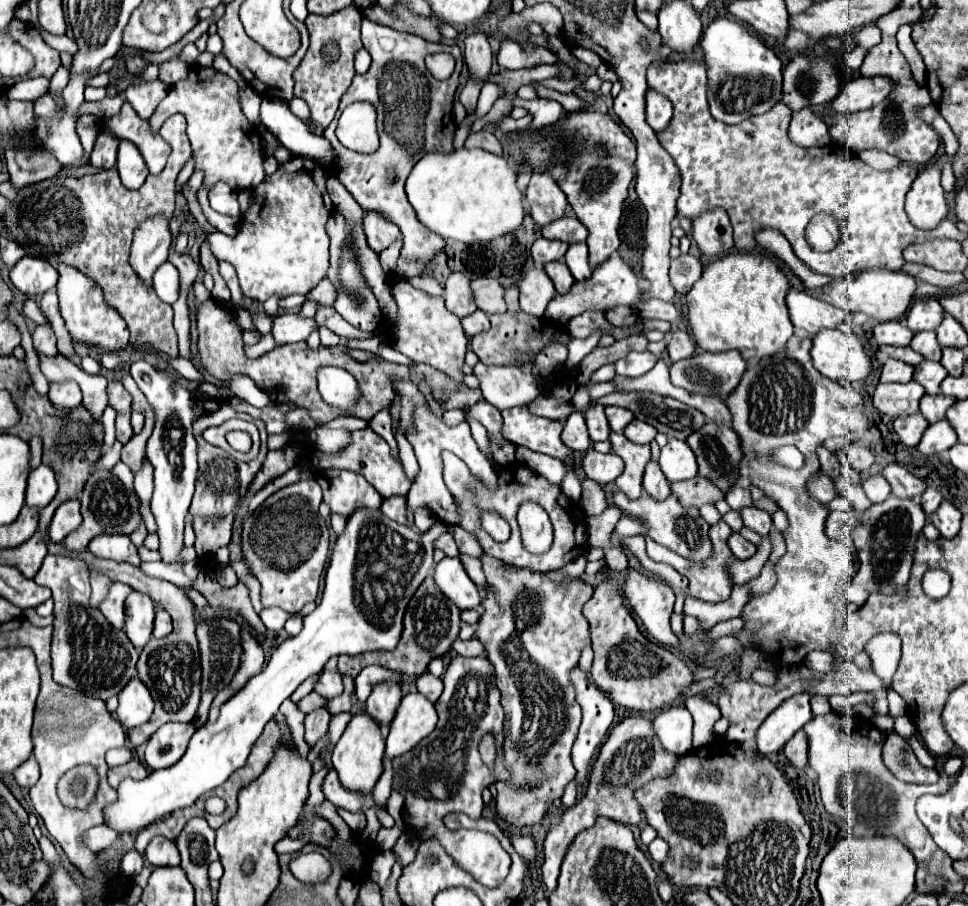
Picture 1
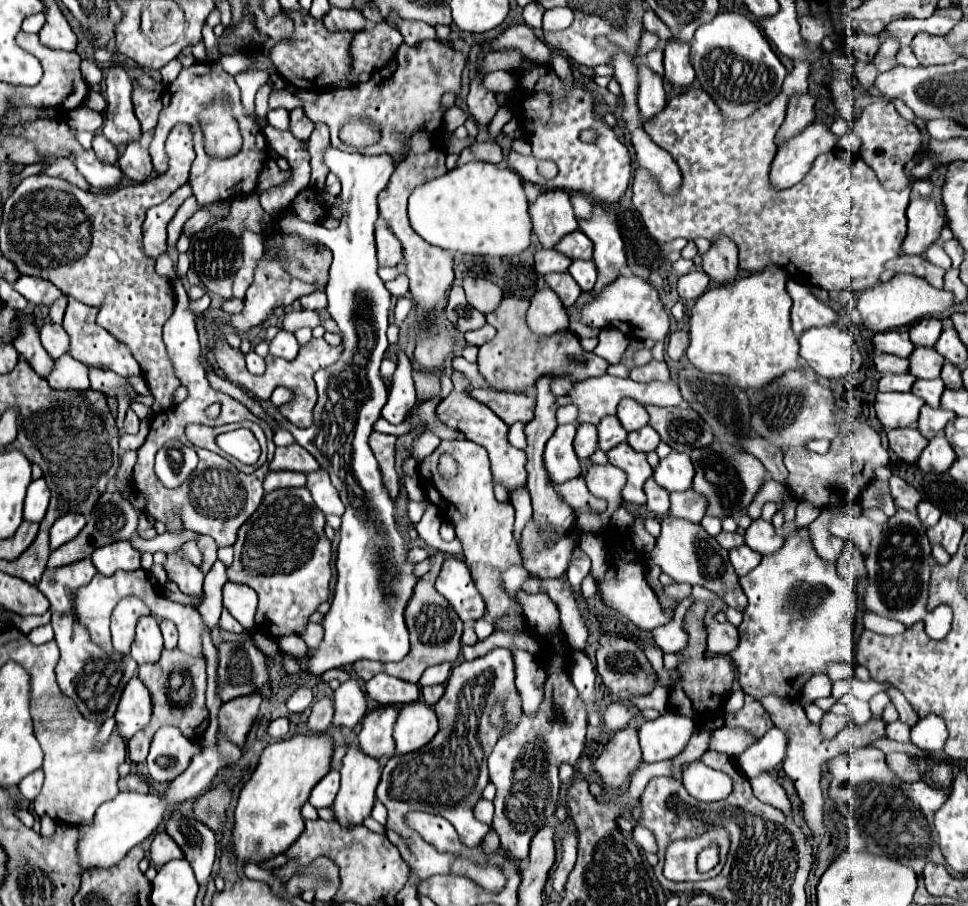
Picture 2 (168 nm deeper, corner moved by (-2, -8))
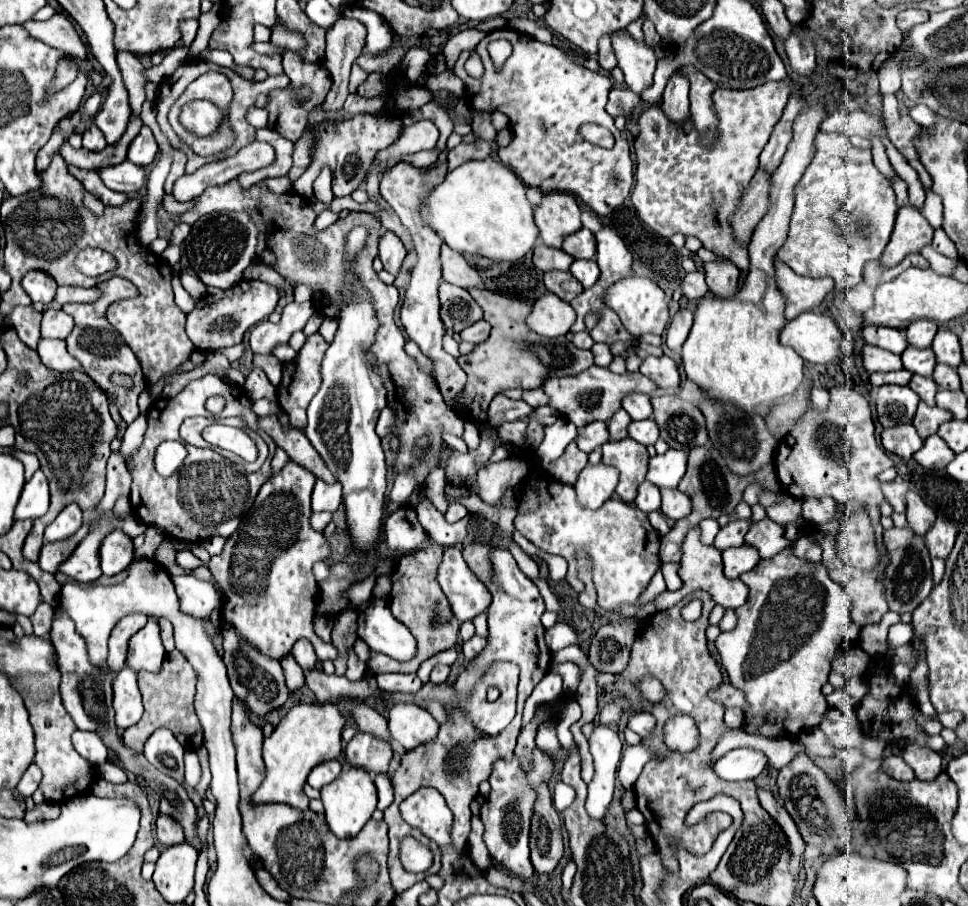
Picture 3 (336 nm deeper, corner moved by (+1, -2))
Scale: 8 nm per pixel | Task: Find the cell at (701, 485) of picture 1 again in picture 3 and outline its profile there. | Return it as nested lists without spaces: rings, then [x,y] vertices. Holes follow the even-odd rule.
[[[662,490],[662,512],[672,518],[680,520],[690,514],[690,498],[680,490]]]

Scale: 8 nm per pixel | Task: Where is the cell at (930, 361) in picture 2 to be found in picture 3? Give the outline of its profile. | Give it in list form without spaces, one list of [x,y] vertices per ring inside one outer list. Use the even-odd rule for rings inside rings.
[[[908,346],[902,352],[902,364],[906,370],[910,370],[912,374],[920,374],[920,376],[932,376],[934,372],[934,364],[936,364],[936,356],[932,352],[932,348],[914,348]]]

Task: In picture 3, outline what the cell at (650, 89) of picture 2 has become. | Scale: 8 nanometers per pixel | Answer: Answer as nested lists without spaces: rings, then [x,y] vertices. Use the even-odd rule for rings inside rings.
[[[626,30],[612,34],[612,48],[618,58],[618,68],[624,72],[628,88],[636,94],[642,94],[646,88],[650,88],[658,60],[654,50],[646,48],[644,42],[634,40]]]

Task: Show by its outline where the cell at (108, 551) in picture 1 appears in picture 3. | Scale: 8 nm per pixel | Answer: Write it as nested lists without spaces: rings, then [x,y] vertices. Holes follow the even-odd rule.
[[[114,530],[112,534],[106,536],[100,548],[100,562],[102,562],[102,572],[106,576],[114,576],[120,570],[124,570],[134,558],[134,546],[132,538],[126,536],[124,532]]]

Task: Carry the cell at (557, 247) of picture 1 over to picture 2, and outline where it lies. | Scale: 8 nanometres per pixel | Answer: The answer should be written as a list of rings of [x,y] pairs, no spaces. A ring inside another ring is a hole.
[[[541,248],[541,250],[535,252],[535,268],[541,274],[567,272],[569,264],[571,264],[571,260],[565,254],[553,250],[553,248],[549,248],[549,250],[547,248]]]

